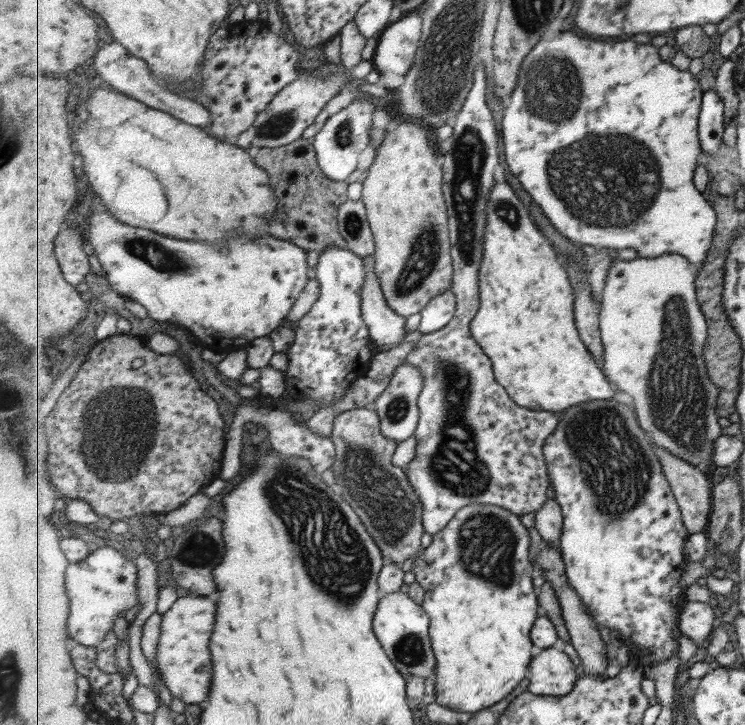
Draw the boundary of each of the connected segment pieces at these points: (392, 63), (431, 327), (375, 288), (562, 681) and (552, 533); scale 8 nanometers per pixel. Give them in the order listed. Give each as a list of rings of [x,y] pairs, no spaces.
[[[418,11],[402,14],[380,34],[373,54],[379,72],[395,72],[407,76],[417,60],[424,20]]]
[[[450,290],[441,292],[420,313],[422,315],[422,321],[419,331],[422,334],[431,334],[431,332],[437,332],[437,330],[445,328],[455,317],[457,308],[458,302],[456,294]]]
[[[363,256],[367,280],[363,286],[363,319],[369,325],[371,338],[381,344],[383,352],[401,346],[407,338],[407,318],[389,306],[375,274],[375,256]]]
[[[560,646],[537,650],[529,667],[529,691],[535,695],[571,695],[578,683],[573,660]]]
[[[556,498],[547,499],[547,505],[535,512],[535,529],[547,545],[559,546],[563,533],[563,508]]]

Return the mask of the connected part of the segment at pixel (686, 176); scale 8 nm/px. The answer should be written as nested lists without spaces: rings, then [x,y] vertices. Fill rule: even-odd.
[[[565,31],[558,34],[557,38],[541,39],[533,47],[520,68],[515,92],[517,96],[514,96],[512,104],[506,105],[502,116],[502,140],[506,164],[559,233],[576,245],[616,250],[632,248],[641,257],[685,255],[698,274],[698,270],[703,268],[707,256],[710,255],[714,244],[715,228],[718,226],[718,213],[693,184],[697,158],[703,153],[702,141],[699,140],[699,119],[705,91],[701,89],[698,78],[688,70],[677,68],[672,62],[665,62],[661,58],[660,48],[651,45],[651,42],[637,43],[630,39],[599,42],[599,40],[581,38],[575,32]]]

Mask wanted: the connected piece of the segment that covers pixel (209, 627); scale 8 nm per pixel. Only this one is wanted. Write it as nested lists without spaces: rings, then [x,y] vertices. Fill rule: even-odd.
[[[205,596],[179,597],[171,610],[162,615],[162,623],[156,645],[155,660],[157,674],[161,673],[173,697],[189,704],[201,704],[209,700],[213,672],[209,672],[209,664],[213,666],[211,654],[211,634],[217,622],[217,604]]]

